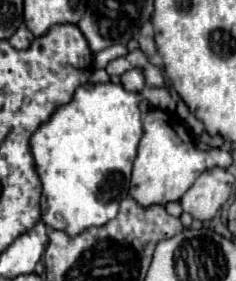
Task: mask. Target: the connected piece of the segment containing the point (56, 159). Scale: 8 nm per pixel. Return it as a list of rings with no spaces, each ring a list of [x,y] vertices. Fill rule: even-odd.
[[[84,84],[68,104],[58,106],[48,122],[40,124],[30,138],[30,154],[38,178],[42,182],[42,222],[54,230],[64,230],[76,236],[90,226],[102,226],[118,214],[120,200],[128,196],[132,164],[136,158],[138,142],[142,138],[142,122],[138,110],[140,94],[126,92],[120,84]]]

